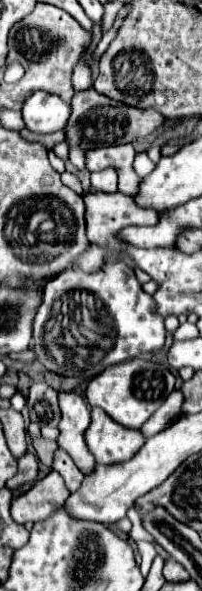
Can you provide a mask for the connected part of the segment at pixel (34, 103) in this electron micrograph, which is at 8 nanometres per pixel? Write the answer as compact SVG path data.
M39 90L23 104L23 120L35 134L51 134L65 128L69 116L71 106L51 92Z

